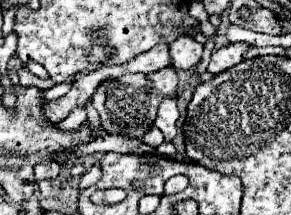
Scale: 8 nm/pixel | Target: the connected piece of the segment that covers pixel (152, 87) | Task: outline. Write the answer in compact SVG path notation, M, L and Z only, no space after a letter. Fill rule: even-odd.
M166 66L160 72L154 72L152 76L130 74L130 76L122 76L118 80L108 80L108 82L100 84L100 88L96 88L96 92L94 92L92 104L98 110L102 126L108 134L130 134L134 138L140 138L154 122L156 110L158 110L158 104L162 102L162 98L176 96L176 88L178 88L176 70Z

